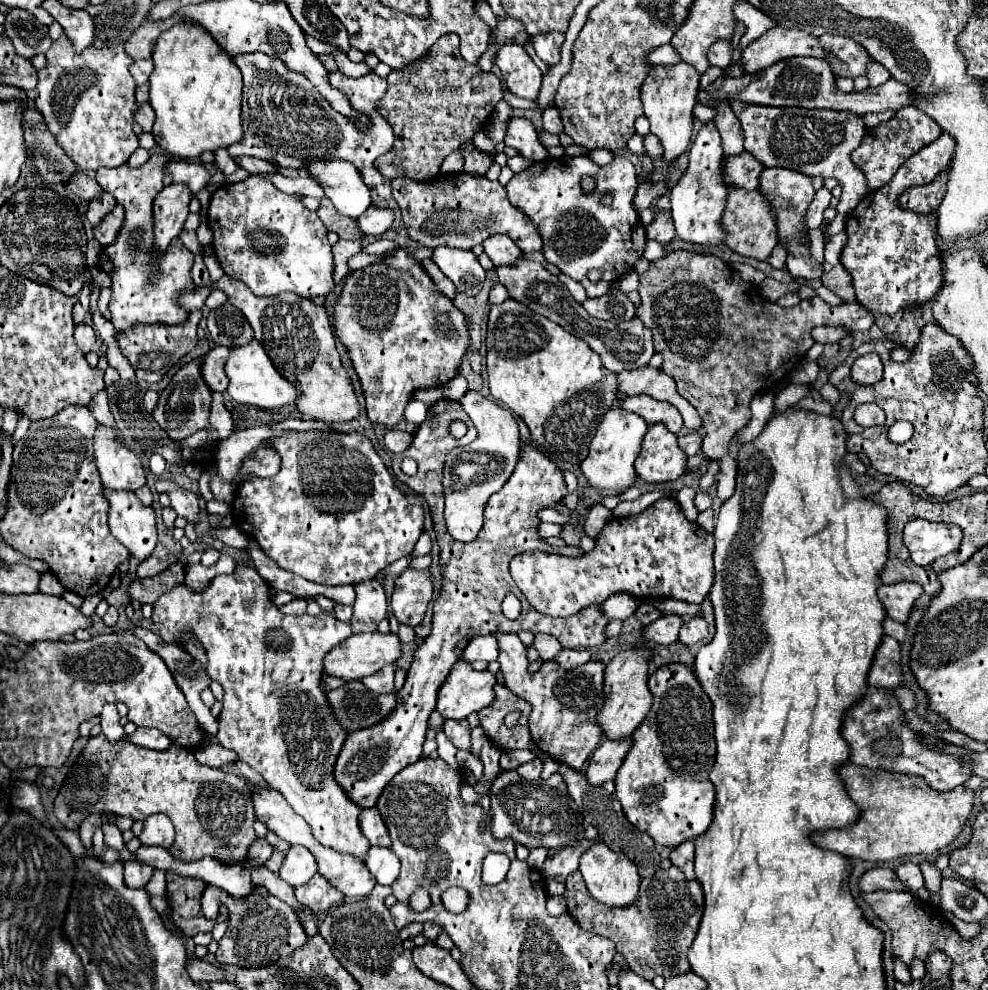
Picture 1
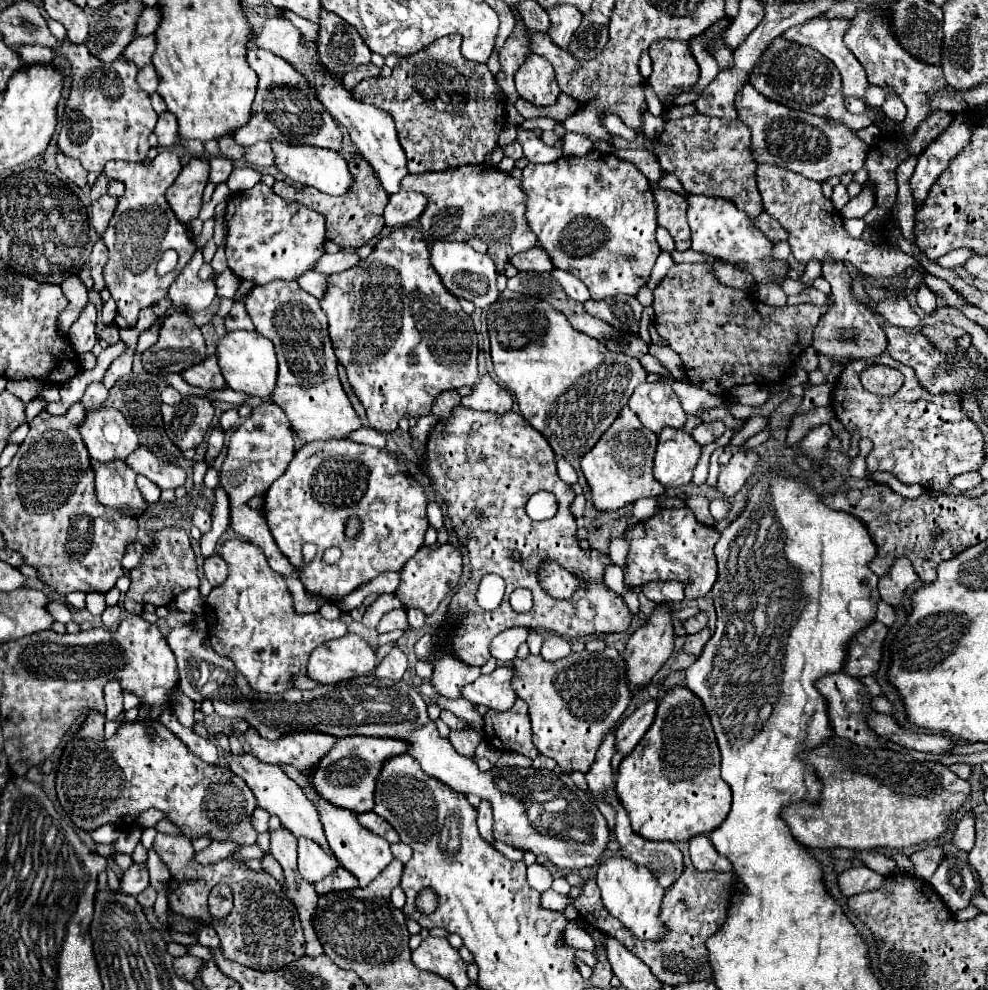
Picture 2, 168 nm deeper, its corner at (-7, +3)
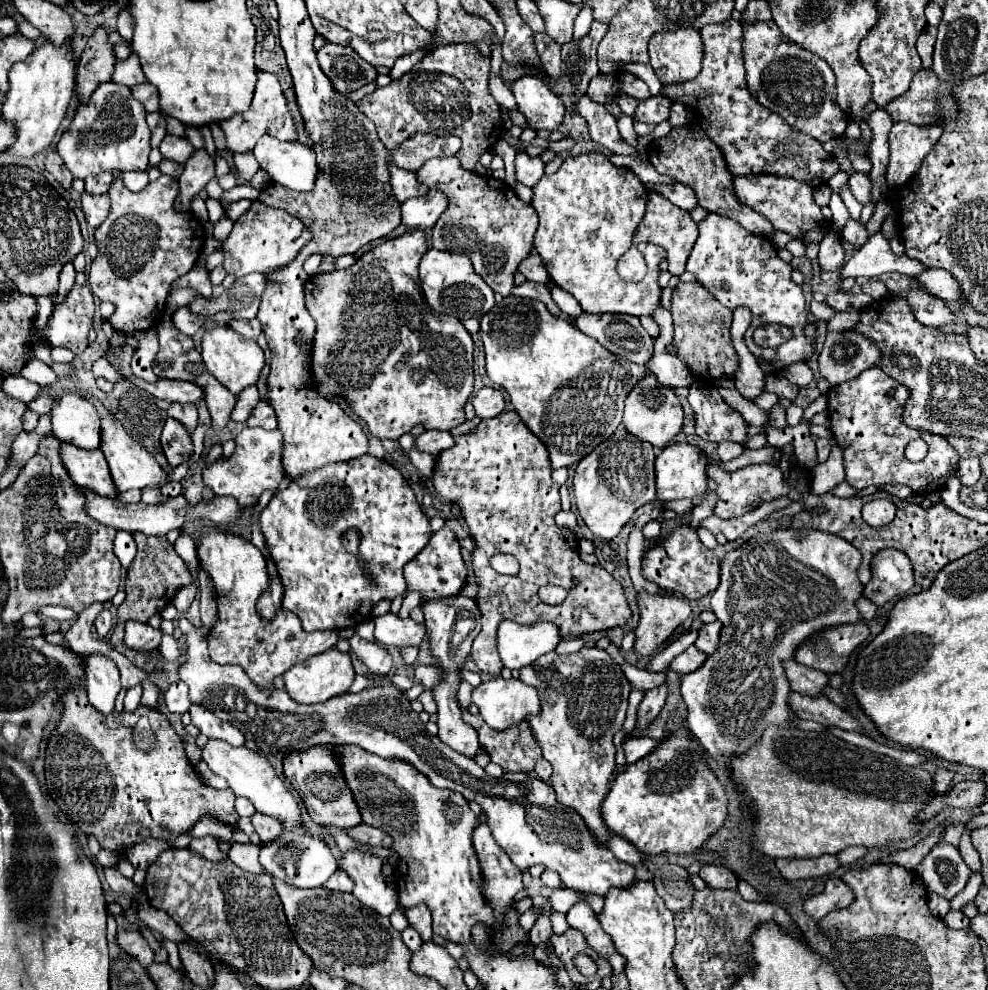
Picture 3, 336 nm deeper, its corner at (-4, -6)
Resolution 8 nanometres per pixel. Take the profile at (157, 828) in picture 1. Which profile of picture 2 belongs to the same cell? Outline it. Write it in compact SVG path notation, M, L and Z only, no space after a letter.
M158 833L156 841L154 841L154 851L158 853L158 857L162 859L162 863L168 867L170 871L170 881L168 881L168 907L174 913L180 913L188 919L200 919L202 923L208 923L208 905L206 905L206 895L210 893L210 889L218 883L226 883L232 893L234 893L234 909L230 911L230 915L226 915L224 919L216 919L210 923L210 927L214 927L214 931L220 937L222 943L222 951L226 951L226 959L232 959L236 963L242 963L244 967L250 969L258 969L258 971L274 971L274 969L282 969L284 965L300 959L304 955L304 933L302 933L302 925L300 925L300 917L296 911L296 905L284 895L282 885L270 875L270 873L256 873L252 869L248 869L242 863L236 863L234 859L222 859L218 863L210 863L210 865L200 865L194 859L194 847L192 841L188 837L174 837L174 835L166 835L166 833Z

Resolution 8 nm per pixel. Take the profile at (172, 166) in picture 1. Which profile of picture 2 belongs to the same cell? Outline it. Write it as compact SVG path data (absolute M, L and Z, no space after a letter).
M212 157L210 159L210 181L220 183L226 181L226 177L230 175L230 171L234 169L232 161L226 157Z

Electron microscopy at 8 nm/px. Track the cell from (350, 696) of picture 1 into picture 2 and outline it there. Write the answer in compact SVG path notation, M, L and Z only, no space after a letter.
M202 617L194 621L194 625L182 625L180 629L172 629L168 635L168 645L172 653L178 659L178 673L180 673L180 689L196 703L202 703L204 699L210 699L214 705L214 711L226 719L250 719L250 725L268 741L282 739L290 733L298 731L316 731L316 733L326 733L334 737L348 737L348 735L366 735L366 737L392 737L392 739L402 739L406 741L408 755L412 755L424 773L430 777L436 777L438 781L446 783L454 791L460 793L474 793L480 799L486 799L492 805L494 811L494 837L510 847L522 849L522 851L532 851L534 855L546 855L556 867L564 871L574 871L574 869L586 869L592 867L600 861L602 853L606 851L606 845L610 841L610 829L602 813L598 811L596 805L592 805L586 797L584 791L580 791L570 777L564 777L562 773L554 773L548 769L522 769L522 767L502 767L502 769L490 769L490 771L480 771L478 765L474 763L472 757L464 757L456 753L456 749L450 745L448 739L438 735L438 729L434 721L430 721L426 713L426 703L422 695L404 679L400 681L390 681L390 679L378 679L374 675L366 677L354 677L346 683L336 683L334 687L330 685L318 685L310 691L300 691L300 689L286 689L284 693L270 695L270 693L254 693L246 679L238 675L236 665L220 657L212 645L210 645L210 635L208 635L208 625Z

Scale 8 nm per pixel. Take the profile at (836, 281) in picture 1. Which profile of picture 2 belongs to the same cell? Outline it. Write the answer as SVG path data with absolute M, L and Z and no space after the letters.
M828 257L822 261L822 275L830 283L833 304L822 315L822 319L818 321L818 325L814 329L812 347L816 349L816 353L832 357L834 365L842 365L842 363L846 363L846 359L860 359L864 355L868 355L868 359L870 359L870 357L884 353L888 339L886 339L882 327L878 325L874 313L854 297L852 287L850 287L850 271L848 271L846 263Z

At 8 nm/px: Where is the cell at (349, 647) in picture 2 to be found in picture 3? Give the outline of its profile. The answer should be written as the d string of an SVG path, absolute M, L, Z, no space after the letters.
M331 648L323 654L307 658L303 664L295 664L291 670L285 672L283 680L285 680L285 690L293 700L301 704L315 704L347 692L355 680L355 670L347 652L339 652L337 648Z

